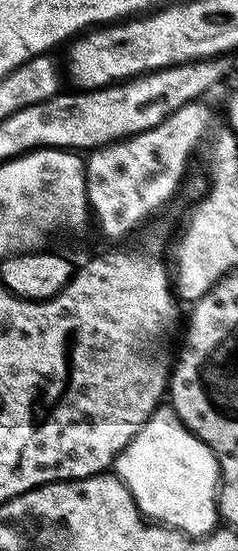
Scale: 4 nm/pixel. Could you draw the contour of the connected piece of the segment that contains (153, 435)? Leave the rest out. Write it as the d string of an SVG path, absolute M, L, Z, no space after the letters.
M160 418L149 419L147 427L143 427L116 456L115 474L128 486L145 519L172 527L184 535L209 535L218 527L216 493L220 466L216 455L175 418Z

